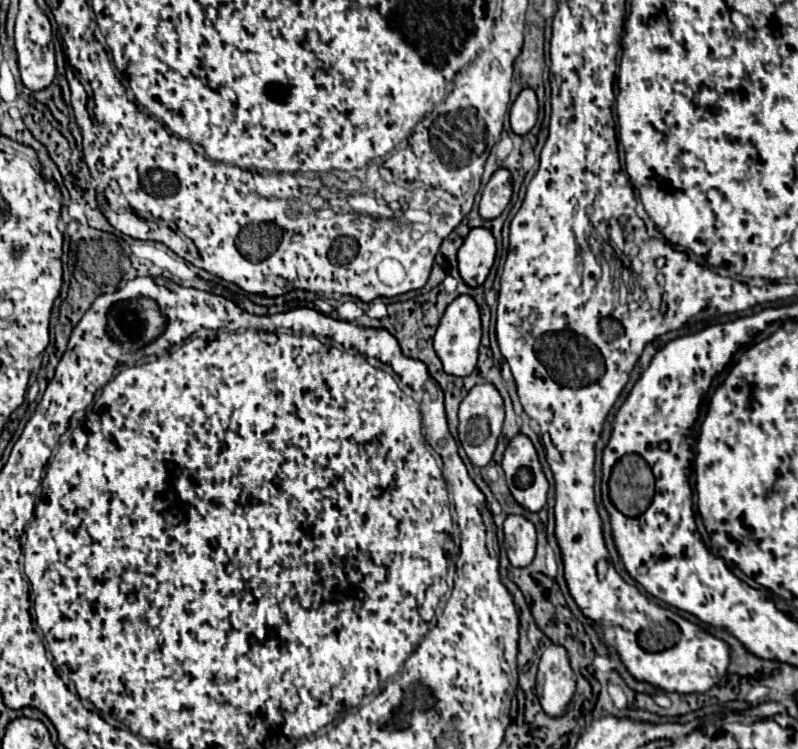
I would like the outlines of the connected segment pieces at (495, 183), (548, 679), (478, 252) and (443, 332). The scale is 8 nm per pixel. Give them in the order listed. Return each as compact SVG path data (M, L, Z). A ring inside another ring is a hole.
M498 168L480 198L480 216L486 220L492 220L502 214L502 210L508 206L512 196L512 174L506 168Z
M548 644L542 652L536 678L536 694L548 716L562 716L576 690L566 648Z
M472 228L458 250L458 270L468 286L480 286L496 256L496 240L488 228Z
M460 294L446 308L434 336L434 350L444 364L444 370L454 376L468 376L476 368L480 338L482 338L482 326L480 326L480 310L476 306L476 300L468 294Z

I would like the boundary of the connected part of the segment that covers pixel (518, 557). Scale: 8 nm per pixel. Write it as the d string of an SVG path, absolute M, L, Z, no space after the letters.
M508 516L504 522L504 536L506 536L506 550L512 566L522 568L528 566L534 558L536 550L536 528L524 516Z

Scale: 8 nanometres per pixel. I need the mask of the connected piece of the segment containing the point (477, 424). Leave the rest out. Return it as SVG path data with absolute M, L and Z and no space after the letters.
M476 384L460 404L460 442L474 466L486 466L492 460L496 440L504 422L504 402L494 384Z

